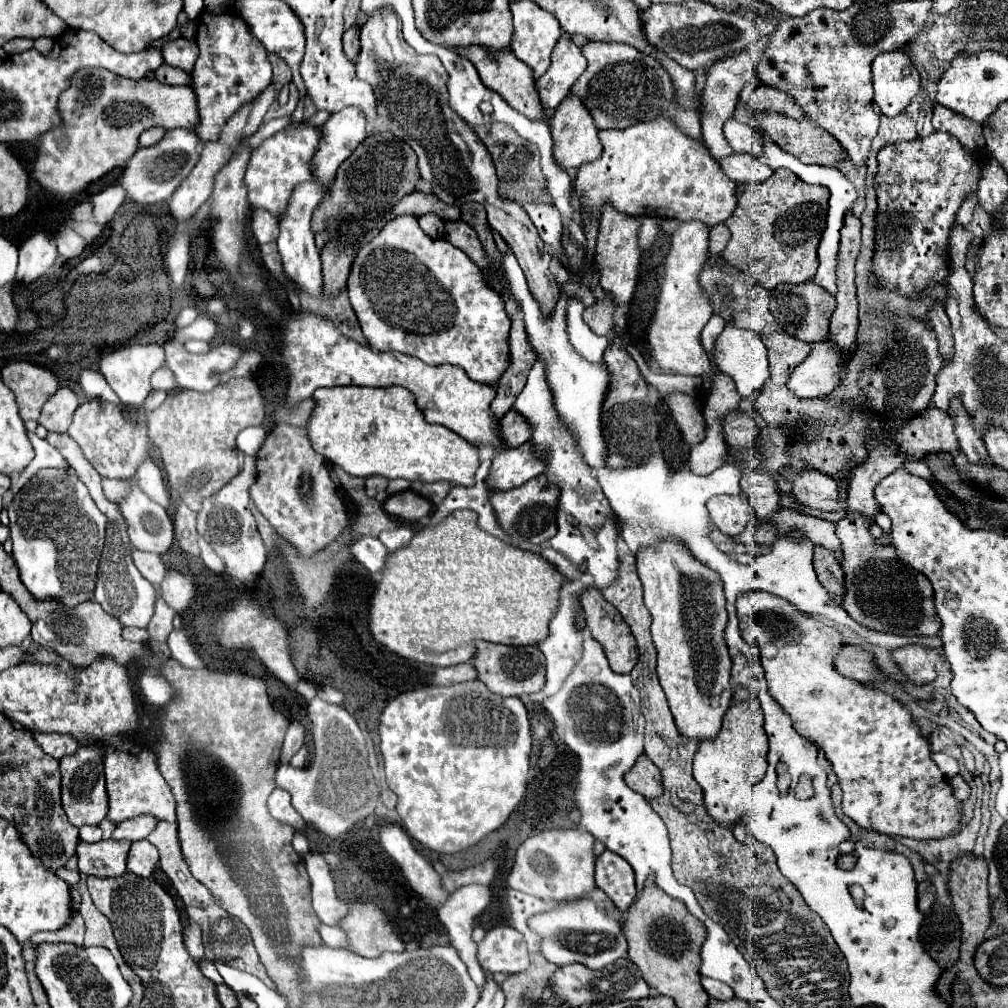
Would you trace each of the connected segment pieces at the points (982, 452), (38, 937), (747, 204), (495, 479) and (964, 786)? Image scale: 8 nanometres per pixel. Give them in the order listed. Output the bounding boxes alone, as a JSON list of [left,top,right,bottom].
[[950,399,988,463],[30,913,84,947],[722,169,828,287],[488,441,542,491],[948,775,970,801]]

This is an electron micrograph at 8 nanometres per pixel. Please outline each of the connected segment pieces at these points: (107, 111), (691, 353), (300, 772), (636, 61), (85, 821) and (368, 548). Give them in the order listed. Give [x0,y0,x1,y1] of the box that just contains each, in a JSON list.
[[34,69,198,199],[648,221,712,375],[276,695,378,839],[572,43,672,129],[60,747,108,827],[350,537,390,575]]

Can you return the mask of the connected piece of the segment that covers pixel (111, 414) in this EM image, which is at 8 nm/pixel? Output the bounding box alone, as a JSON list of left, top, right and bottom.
[68,399,148,479]

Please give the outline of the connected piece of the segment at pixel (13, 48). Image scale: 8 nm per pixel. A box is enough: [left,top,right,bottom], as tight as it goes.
[4,39,34,55]

